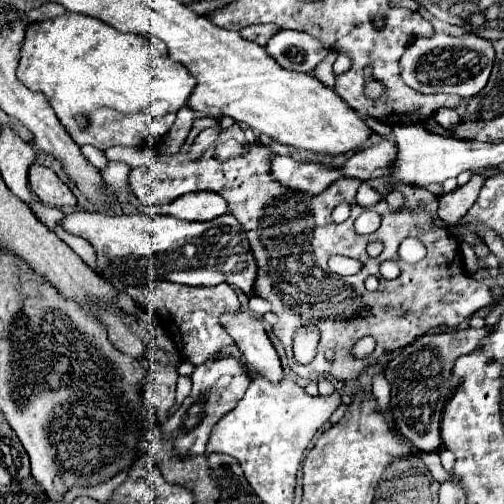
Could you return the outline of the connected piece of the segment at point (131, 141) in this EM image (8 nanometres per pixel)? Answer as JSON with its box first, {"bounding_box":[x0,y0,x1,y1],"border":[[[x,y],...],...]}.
{"bounding_box":[16,13,196,151],"border":[[[66,13],[50,21],[30,23],[16,75],[30,91],[46,97],[60,123],[78,145],[88,143],[102,151],[114,145],[138,147],[144,141],[162,139],[170,131],[178,109],[188,103],[188,97],[196,87],[196,81],[186,67],[170,61],[162,41],[120,33],[104,21],[82,13]]]}

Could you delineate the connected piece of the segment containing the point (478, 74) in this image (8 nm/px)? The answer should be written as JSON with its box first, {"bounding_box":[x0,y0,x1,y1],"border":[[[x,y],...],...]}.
{"bounding_box":[402,33,494,99],"border":[[[434,33],[432,37],[416,39],[416,43],[406,47],[402,55],[402,79],[410,89],[420,93],[454,93],[468,99],[486,87],[492,63],[494,49],[490,41],[472,33],[464,39]]]}

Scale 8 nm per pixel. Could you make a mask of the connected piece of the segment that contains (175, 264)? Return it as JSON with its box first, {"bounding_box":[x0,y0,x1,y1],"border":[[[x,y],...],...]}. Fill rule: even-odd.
{"bounding_box":[60,211,256,295],"border":[[[72,211],[66,213],[60,221],[62,229],[70,235],[86,239],[96,251],[96,273],[102,279],[142,287],[150,279],[164,279],[180,285],[204,285],[212,287],[218,283],[230,283],[242,289],[246,295],[252,295],[256,263],[246,241],[246,233],[240,229],[240,223],[232,215],[220,215],[218,219],[200,223],[200,221],[180,221],[170,215],[108,215],[98,211]]]}

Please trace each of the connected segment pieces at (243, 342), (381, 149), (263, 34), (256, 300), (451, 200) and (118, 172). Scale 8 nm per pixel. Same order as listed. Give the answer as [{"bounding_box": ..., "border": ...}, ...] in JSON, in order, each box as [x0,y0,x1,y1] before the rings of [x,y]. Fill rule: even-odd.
[{"bounding_box":[222,311,284,385],"border":[[[242,311],[238,315],[222,315],[222,325],[230,333],[230,337],[236,341],[248,367],[258,377],[278,385],[280,379],[284,377],[284,371],[280,365],[280,357],[272,341],[268,339],[260,319]]]},{"bounding_box":[340,141,394,179],"border":[[[382,141],[380,145],[356,151],[344,165],[340,173],[344,177],[358,177],[358,179],[376,179],[382,177],[386,171],[386,163],[394,159],[394,141]]]},{"bounding_box":[240,25,278,45],"border":[[[248,25],[244,29],[240,29],[240,37],[254,41],[258,45],[266,45],[266,39],[270,39],[270,35],[276,31],[278,27],[270,27],[270,25]]]},{"bounding_box":[248,297,270,317],"border":[[[250,297],[248,307],[250,307],[250,311],[252,311],[252,313],[256,313],[258,317],[260,317],[260,315],[264,315],[266,311],[270,311],[270,303],[268,303],[268,301],[264,301],[264,299],[260,299],[260,297]]]},{"bounding_box":[438,173,486,225],"border":[[[474,173],[472,179],[466,185],[462,185],[462,187],[450,191],[450,193],[444,193],[440,197],[438,217],[446,219],[446,223],[454,225],[474,205],[484,181],[486,181],[484,173]]]},{"bounding_box":[100,161,132,203],"border":[[[108,161],[108,165],[100,171],[106,185],[110,185],[114,191],[116,191],[116,197],[120,203],[128,203],[132,191],[130,191],[130,185],[128,185],[128,173],[130,173],[130,167],[126,163],[120,163],[120,161]]]}]

